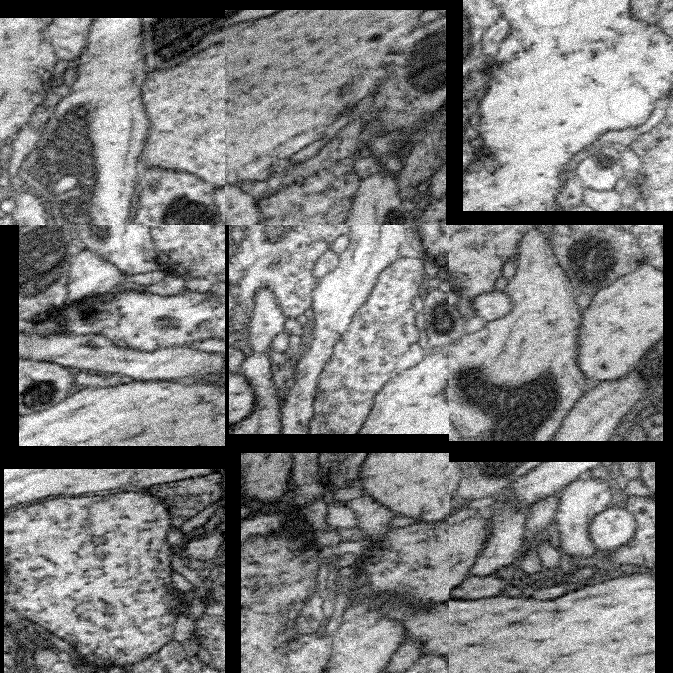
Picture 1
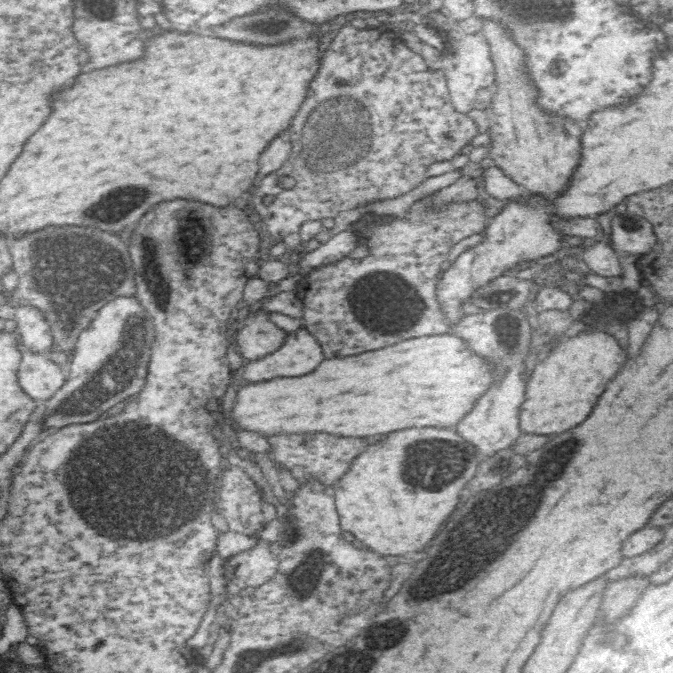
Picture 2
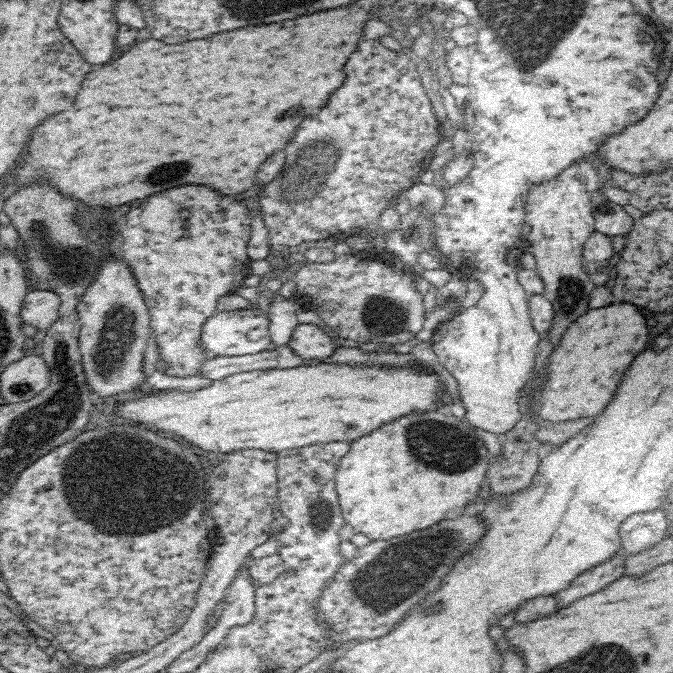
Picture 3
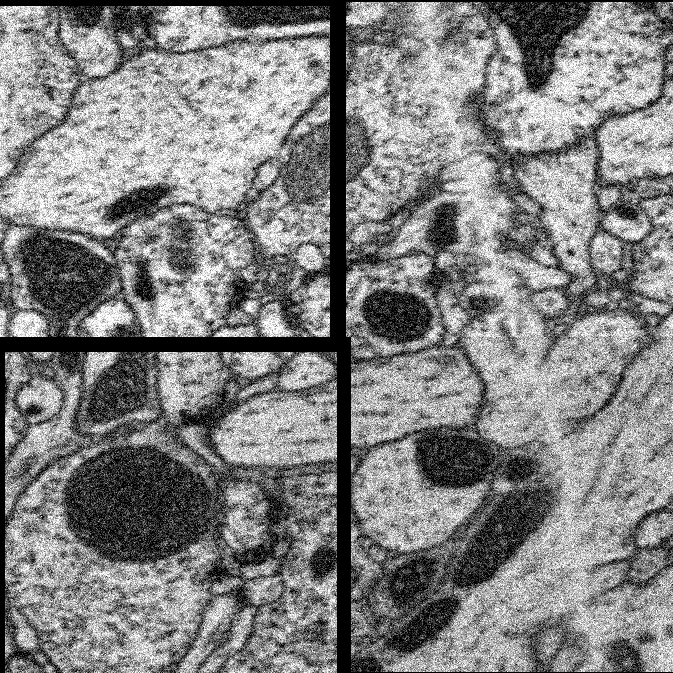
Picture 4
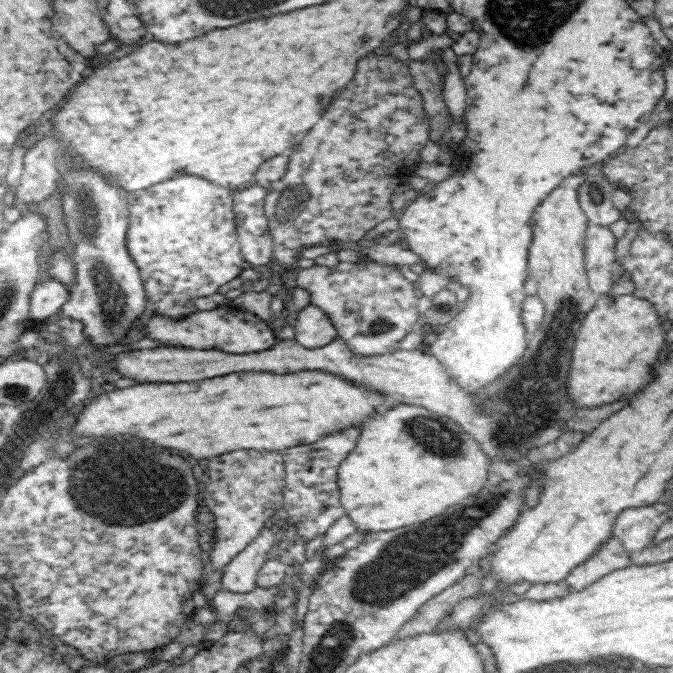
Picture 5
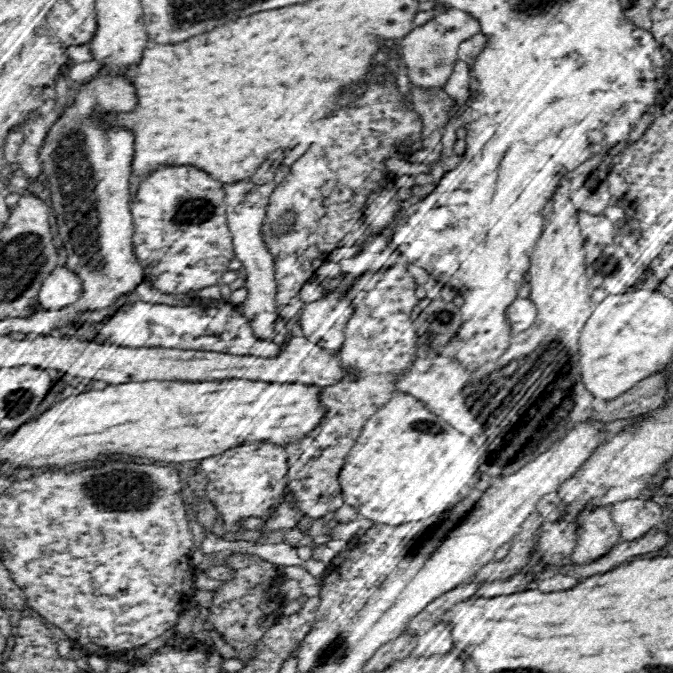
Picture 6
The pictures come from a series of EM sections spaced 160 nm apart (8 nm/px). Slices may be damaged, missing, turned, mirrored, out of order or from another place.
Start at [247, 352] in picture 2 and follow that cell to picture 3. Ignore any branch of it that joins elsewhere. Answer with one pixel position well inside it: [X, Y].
[232, 334]

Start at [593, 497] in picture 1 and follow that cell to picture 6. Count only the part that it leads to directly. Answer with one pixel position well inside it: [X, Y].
[599, 533]

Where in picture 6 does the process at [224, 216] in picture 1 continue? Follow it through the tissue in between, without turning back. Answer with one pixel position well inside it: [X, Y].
[247, 203]

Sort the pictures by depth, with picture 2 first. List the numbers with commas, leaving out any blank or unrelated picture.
2, 4, 3, 5, 6, 1

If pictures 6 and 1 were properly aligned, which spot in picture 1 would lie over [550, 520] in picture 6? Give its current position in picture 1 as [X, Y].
[532, 533]

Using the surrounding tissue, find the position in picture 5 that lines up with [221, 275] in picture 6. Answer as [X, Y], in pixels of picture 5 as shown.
[221, 275]

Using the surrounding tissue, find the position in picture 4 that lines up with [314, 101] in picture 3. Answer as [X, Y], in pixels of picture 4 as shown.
[308, 114]

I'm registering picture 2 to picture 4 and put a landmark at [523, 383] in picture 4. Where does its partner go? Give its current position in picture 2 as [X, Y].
[504, 378]

